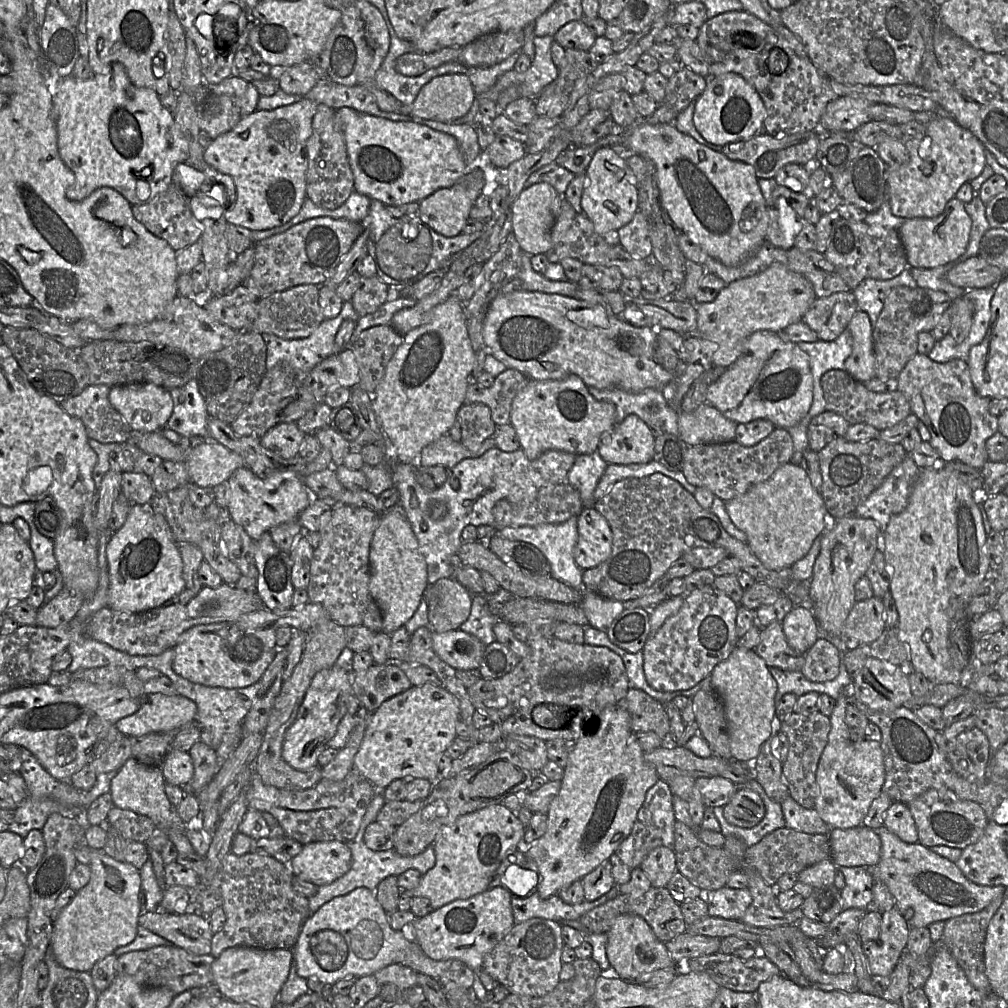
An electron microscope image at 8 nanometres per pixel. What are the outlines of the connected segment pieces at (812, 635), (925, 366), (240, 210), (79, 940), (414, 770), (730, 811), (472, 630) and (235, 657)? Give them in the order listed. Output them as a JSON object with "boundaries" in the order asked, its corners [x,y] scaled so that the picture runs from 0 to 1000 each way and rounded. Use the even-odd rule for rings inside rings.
{"boundaries":[[[[790,600],[779,611],[776,623],[782,640],[799,650],[813,632],[813,623],[805,604]]],[[[909,350],[897,363],[890,374],[891,385],[900,396],[904,410],[915,418],[922,430],[922,439],[932,450],[935,458],[952,457],[972,466],[980,457],[977,439],[990,428],[990,415],[981,409],[982,395],[973,394],[967,388],[960,362],[953,356],[944,356],[938,360],[924,357],[920,352]]],[[[299,97],[292,103],[271,109],[254,109],[239,118],[231,128],[211,138],[202,148],[202,160],[213,169],[227,174],[233,184],[233,200],[222,210],[225,221],[259,229],[279,224],[297,211],[304,197],[305,140],[310,133],[310,119],[314,106],[313,100]]],[[[89,841],[90,872],[53,915],[50,938],[63,959],[89,964],[95,954],[120,938],[133,934],[140,908],[140,871],[138,863],[117,855],[102,843]]],[[[429,678],[408,681],[383,695],[366,708],[362,728],[350,755],[350,765],[367,775],[373,783],[383,782],[393,773],[420,772],[433,776],[437,771],[435,757],[440,745],[452,732],[452,717],[456,703],[452,692],[440,682]]],[[[734,782],[717,801],[717,807],[724,817],[746,821],[759,810],[759,799],[752,787]]],[[[481,588],[469,590],[467,606],[464,614],[455,625],[473,632],[481,641],[492,636],[489,622],[495,613],[489,610],[487,600],[481,594]]],[[[305,597],[298,602],[284,605],[268,605],[258,603],[248,608],[228,612],[219,617],[194,620],[183,626],[172,642],[174,651],[172,665],[182,673],[207,682],[242,683],[256,677],[268,658],[276,643],[274,640],[274,625],[280,621],[306,626],[315,616],[328,615],[323,605],[314,598]]]]}

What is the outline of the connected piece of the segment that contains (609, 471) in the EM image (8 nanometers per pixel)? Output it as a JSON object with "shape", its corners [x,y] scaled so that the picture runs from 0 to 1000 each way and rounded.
{"shape":[[[649,456],[640,460],[603,460],[590,484],[590,498],[598,494],[612,478],[618,475],[637,474],[649,469],[658,470],[674,478],[687,491],[690,487],[691,483],[682,477],[677,467],[666,467]]]}

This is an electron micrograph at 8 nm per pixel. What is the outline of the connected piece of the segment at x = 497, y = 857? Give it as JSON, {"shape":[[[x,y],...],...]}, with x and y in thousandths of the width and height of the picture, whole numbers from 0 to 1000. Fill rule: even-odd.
{"shape":[[[499,798],[487,799],[461,808],[442,818],[430,835],[432,858],[419,868],[411,889],[423,890],[430,903],[455,892],[482,884],[498,854],[519,839],[521,821]]]}

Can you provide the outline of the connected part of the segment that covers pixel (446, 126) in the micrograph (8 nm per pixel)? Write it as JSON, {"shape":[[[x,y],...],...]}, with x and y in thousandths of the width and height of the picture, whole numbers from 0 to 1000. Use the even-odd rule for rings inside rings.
{"shape":[[[413,116],[408,118],[409,120],[425,125],[430,129],[437,130],[451,136],[458,152],[460,153],[463,164],[468,162],[475,155],[477,148],[474,142],[473,133],[468,123],[438,122]]]}

